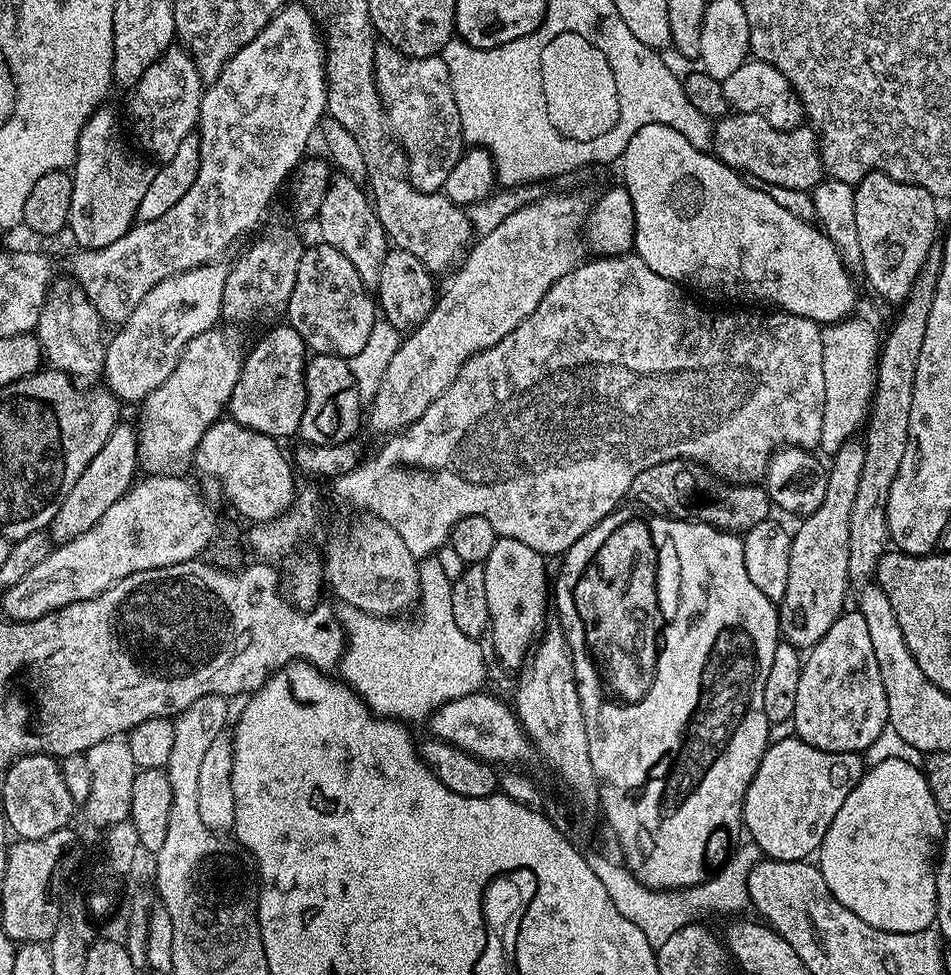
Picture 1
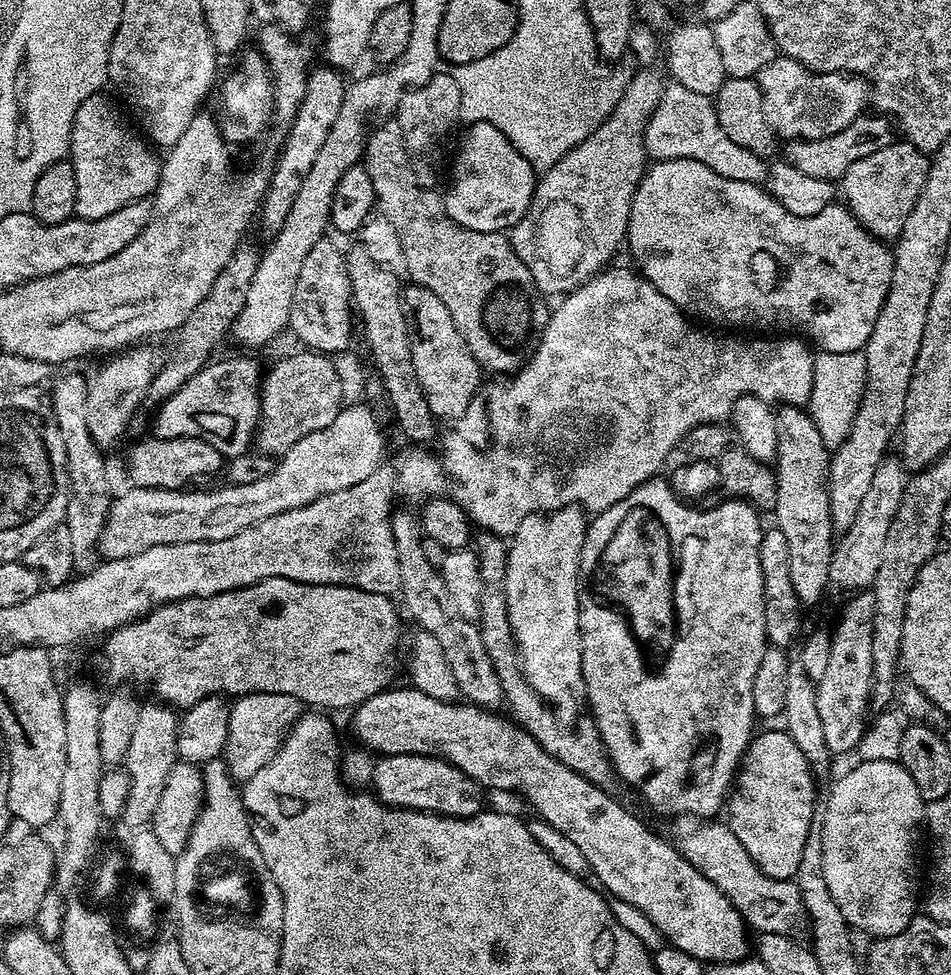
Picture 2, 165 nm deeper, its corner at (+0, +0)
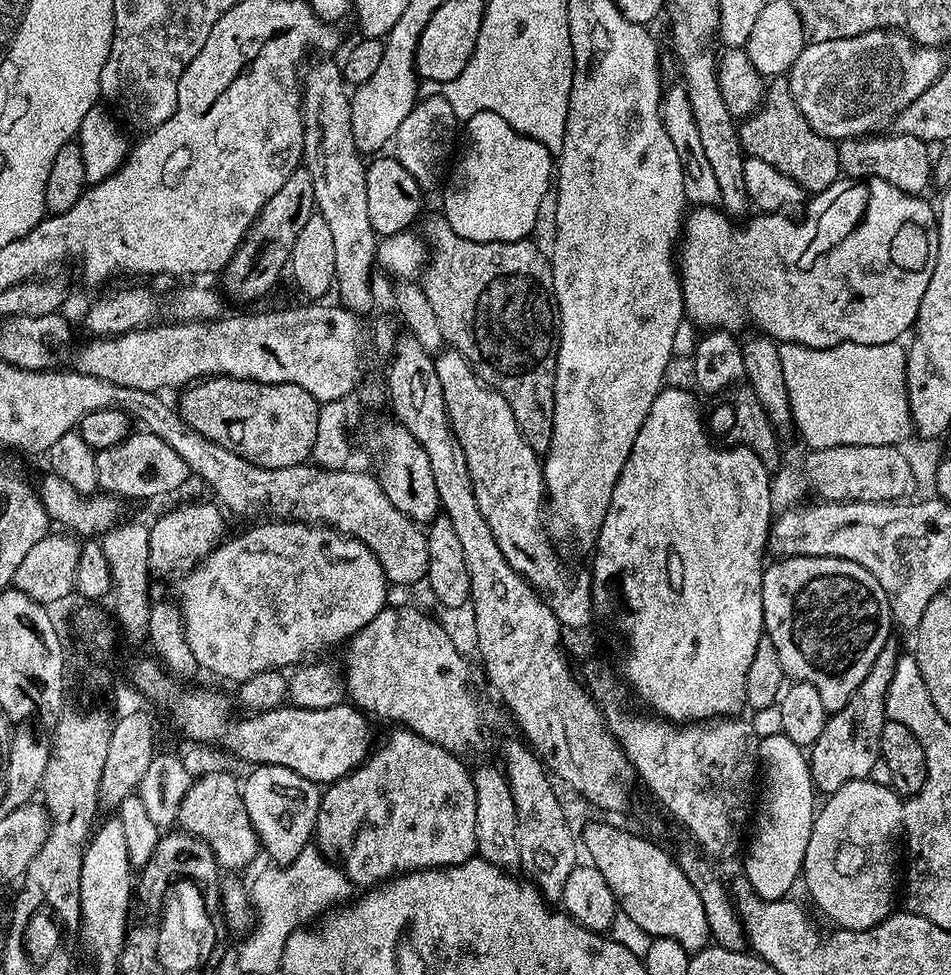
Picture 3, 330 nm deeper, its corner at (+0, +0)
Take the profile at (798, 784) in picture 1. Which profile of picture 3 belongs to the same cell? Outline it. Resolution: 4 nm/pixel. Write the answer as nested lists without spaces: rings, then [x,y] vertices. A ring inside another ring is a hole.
[[[783,734],[761,739],[758,768],[764,789],[758,792],[754,823],[743,853],[742,876],[762,899],[783,900],[798,884],[804,870],[806,846],[810,846],[812,821],[818,811],[818,793],[812,782],[812,765],[805,749],[790,742],[790,738]]]

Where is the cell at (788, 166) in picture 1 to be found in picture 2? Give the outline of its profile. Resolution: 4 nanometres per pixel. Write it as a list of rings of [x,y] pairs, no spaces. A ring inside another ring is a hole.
[[[861,114],[853,124],[826,138],[787,141],[783,145],[783,148],[785,147],[783,159],[790,166],[802,170],[802,174],[810,174],[810,178],[822,178],[833,182],[843,181],[846,170],[850,170],[854,162],[874,154],[874,150],[882,150],[894,143],[893,121],[883,114],[868,115]]]

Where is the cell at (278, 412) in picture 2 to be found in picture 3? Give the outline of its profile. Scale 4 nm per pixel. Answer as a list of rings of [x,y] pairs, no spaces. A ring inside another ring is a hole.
[[[210,376],[179,393],[178,415],[186,427],[262,468],[294,467],[312,455],[321,403],[297,384],[263,384]]]

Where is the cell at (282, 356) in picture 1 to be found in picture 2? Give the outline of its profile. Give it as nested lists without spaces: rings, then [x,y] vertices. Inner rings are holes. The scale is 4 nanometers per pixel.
[[[232,356],[229,360],[213,359],[190,382],[178,389],[156,411],[157,440],[173,440],[183,436],[207,438],[221,456],[231,458],[246,454],[252,447],[260,427],[262,368],[248,356]]]

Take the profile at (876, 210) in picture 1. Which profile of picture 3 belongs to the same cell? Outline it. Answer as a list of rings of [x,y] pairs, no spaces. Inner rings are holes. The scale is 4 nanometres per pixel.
[[[868,134],[863,138],[849,138],[841,140],[838,144],[838,158],[840,171],[848,178],[867,178],[877,176],[894,186],[898,190],[913,194],[923,193],[928,180],[934,176],[934,160],[928,157],[929,145],[918,138],[887,134]]]

